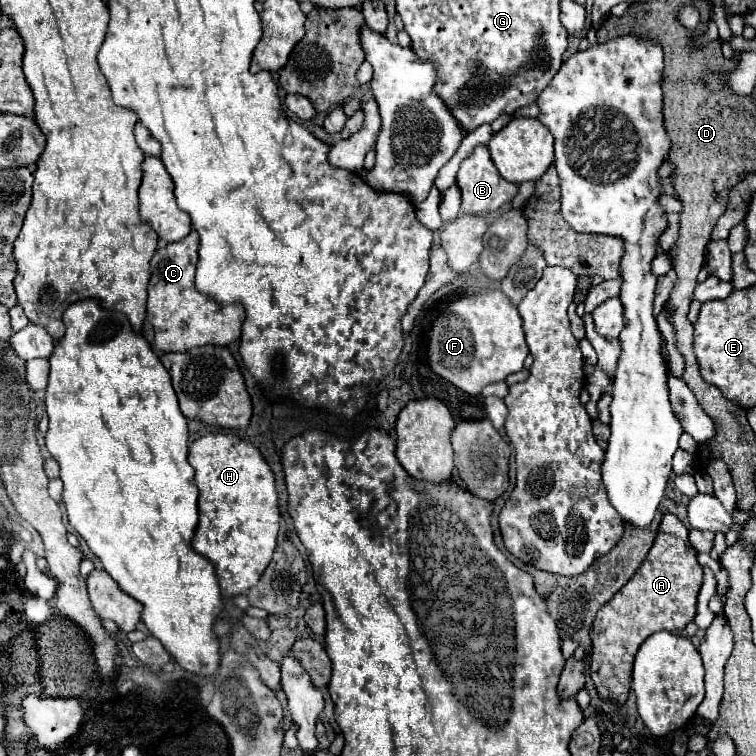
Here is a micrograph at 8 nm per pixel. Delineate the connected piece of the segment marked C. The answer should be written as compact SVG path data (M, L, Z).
M192 229L184 239L168 243L152 257L152 279L148 285L148 321L156 333L156 349L162 353L188 351L198 345L232 345L240 339L244 323L242 305L220 305L200 295L194 287L198 261L198 233Z

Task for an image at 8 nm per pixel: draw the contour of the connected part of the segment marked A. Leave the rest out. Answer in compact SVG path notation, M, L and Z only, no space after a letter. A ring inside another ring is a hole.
M664 515L654 547L642 567L606 605L602 605L592 623L590 677L602 699L612 699L620 705L626 703L634 655L646 637L662 629L682 635L684 627L696 615L696 597L702 585L702 575L704 571L696 561L696 551L688 543L688 529L676 515Z

